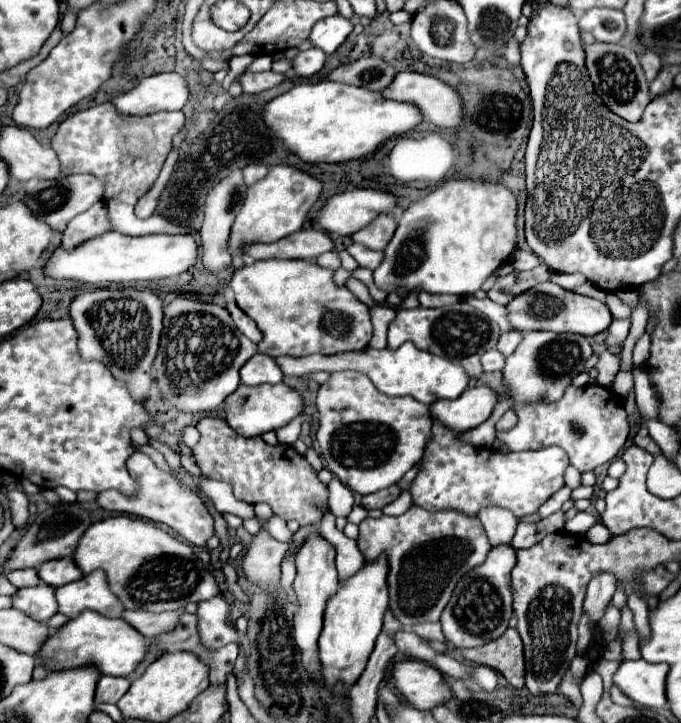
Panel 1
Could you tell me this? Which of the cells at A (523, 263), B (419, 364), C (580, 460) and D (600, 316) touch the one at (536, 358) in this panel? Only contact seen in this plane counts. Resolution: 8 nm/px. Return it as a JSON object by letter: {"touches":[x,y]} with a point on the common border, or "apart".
{"A":"apart","B":"apart","C":{"touches":[544,400]},"D":{"touches":[556,332]}}

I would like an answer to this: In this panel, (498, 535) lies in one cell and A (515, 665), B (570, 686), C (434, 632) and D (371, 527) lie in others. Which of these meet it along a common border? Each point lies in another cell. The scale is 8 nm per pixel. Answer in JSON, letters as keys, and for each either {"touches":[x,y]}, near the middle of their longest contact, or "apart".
{"A":"apart","B":"apart","C":"apart","D":{"touches":[484,532]}}

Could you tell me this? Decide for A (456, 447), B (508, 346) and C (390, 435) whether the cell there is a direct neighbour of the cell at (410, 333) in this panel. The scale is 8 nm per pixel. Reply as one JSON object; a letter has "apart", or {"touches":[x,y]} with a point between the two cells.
{"A":"apart","B":{"touches":[497,340]},"C":"apart"}

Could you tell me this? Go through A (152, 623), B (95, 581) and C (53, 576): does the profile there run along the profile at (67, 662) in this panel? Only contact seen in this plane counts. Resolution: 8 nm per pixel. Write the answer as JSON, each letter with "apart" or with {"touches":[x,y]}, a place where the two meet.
{"A":{"touches":[134,628]},"B":{"touches":[97,613]},"C":"apart"}

